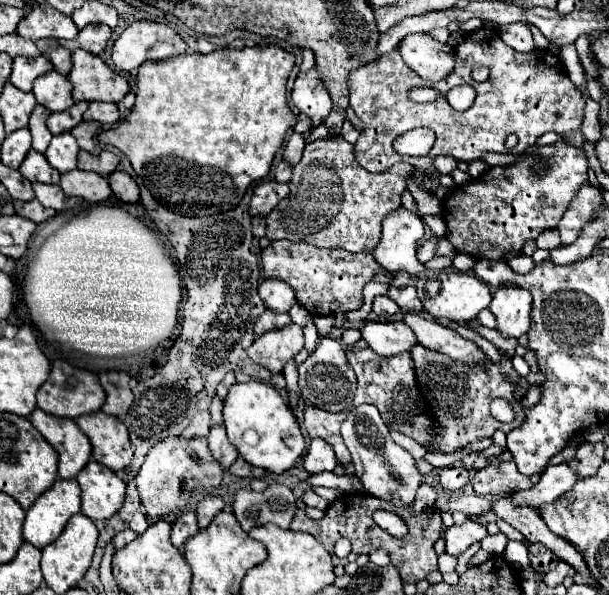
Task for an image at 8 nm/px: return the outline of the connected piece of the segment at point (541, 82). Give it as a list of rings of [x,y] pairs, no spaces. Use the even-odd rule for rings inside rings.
[[[483,26],[471,34],[465,34],[463,42],[455,48],[455,68],[449,78],[443,78],[435,84],[437,90],[441,90],[441,98],[427,104],[417,104],[407,98],[407,92],[411,86],[429,86],[425,78],[419,78],[405,66],[401,54],[397,50],[359,66],[357,70],[349,72],[349,96],[351,96],[351,108],[363,122],[363,132],[359,140],[355,142],[355,156],[357,162],[371,170],[371,172],[383,172],[391,168],[395,162],[405,160],[421,174],[433,172],[435,154],[449,154],[457,160],[477,160],[485,152],[499,152],[509,154],[505,146],[505,138],[509,134],[517,134],[519,144],[513,148],[513,154],[525,152],[529,146],[537,142],[539,136],[545,132],[557,132],[559,136],[579,130],[583,124],[583,108],[585,98],[581,90],[569,80],[565,74],[561,60],[551,50],[535,50],[531,54],[525,54],[525,62],[517,62],[517,52],[509,48],[497,34],[487,34],[487,30],[495,30],[491,26]],[[473,66],[487,66],[489,68],[489,80],[487,82],[475,82],[471,78]],[[469,84],[477,90],[477,98],[473,106],[465,112],[457,112],[449,106],[445,92],[449,92],[455,86]],[[425,126],[431,128],[437,136],[435,146],[431,152],[423,158],[411,158],[411,156],[399,156],[393,150],[395,136],[403,134],[405,130]]]

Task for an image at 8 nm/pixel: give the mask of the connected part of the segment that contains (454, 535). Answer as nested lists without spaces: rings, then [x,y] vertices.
[[[467,520],[465,524],[457,526],[453,524],[451,528],[445,530],[445,552],[451,556],[459,556],[463,554],[473,542],[483,540],[487,536],[487,526],[485,524],[477,524],[473,520]]]

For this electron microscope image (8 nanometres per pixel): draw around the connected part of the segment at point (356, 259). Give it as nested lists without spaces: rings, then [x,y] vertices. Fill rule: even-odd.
[[[275,240],[263,252],[263,276],[281,278],[293,286],[297,302],[315,316],[327,316],[337,312],[359,310],[363,304],[363,286],[379,270],[371,252],[351,254],[347,250],[329,250],[309,246],[305,242]]]

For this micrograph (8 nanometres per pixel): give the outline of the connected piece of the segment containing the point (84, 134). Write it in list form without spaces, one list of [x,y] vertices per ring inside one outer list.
[[[79,122],[71,134],[75,136],[77,144],[81,150],[87,150],[87,152],[95,152],[97,148],[97,132],[99,132],[99,122]]]

